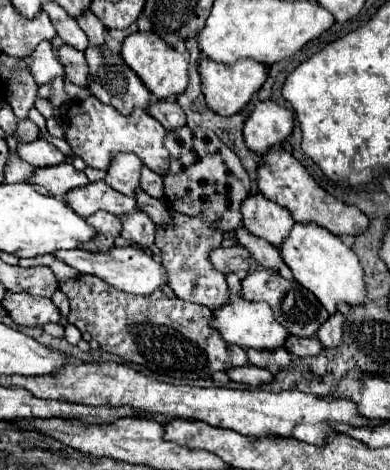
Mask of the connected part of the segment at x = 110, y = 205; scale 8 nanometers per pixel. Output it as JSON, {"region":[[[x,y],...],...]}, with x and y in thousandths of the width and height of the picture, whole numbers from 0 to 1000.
{"region":[[[231,387],[231,396],[215,396],[205,404],[190,404],[190,413],[169,413],[164,426],[205,455],[210,464],[226,464],[256,447],[282,451],[292,460],[323,460],[333,451],[354,447],[349,421],[328,421],[292,400],[282,400],[267,387]]]}

